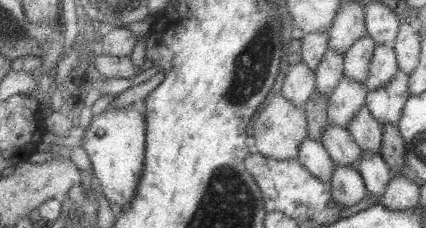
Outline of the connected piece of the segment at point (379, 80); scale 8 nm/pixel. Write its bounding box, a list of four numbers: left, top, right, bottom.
[365,45,398,91]

